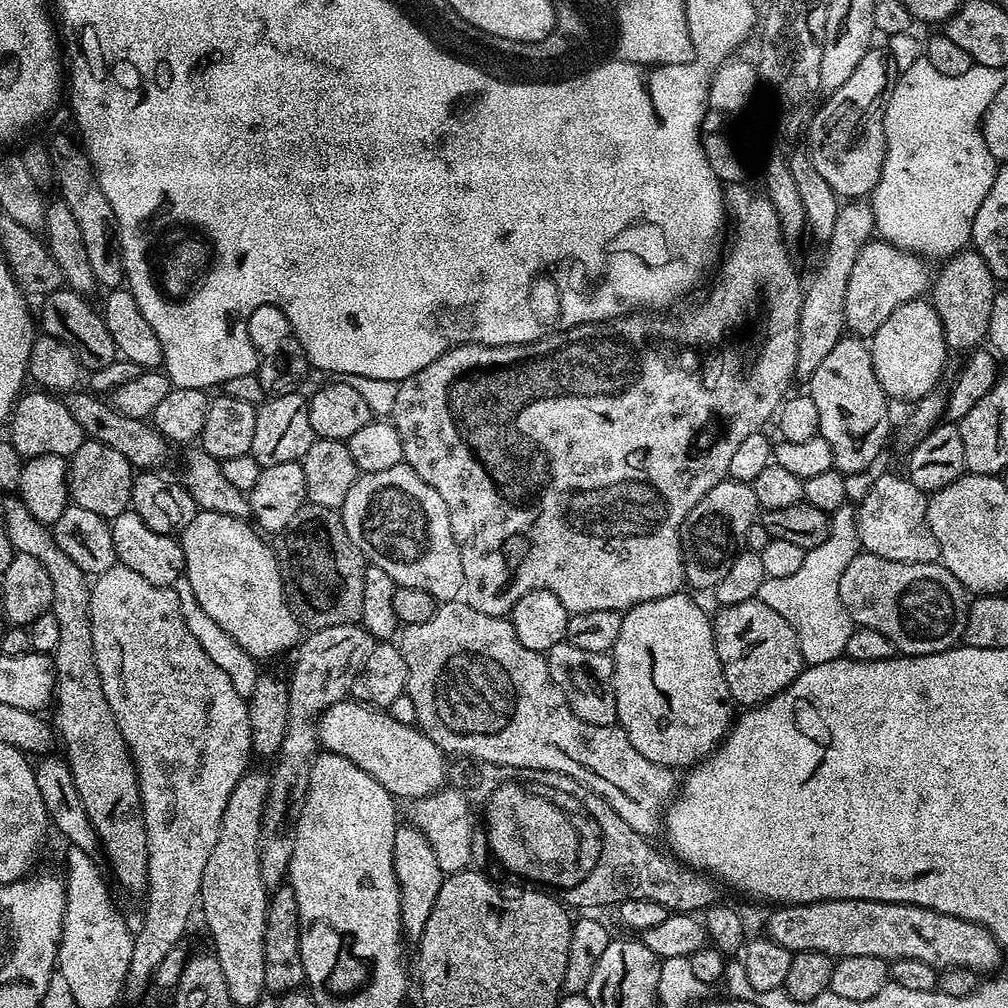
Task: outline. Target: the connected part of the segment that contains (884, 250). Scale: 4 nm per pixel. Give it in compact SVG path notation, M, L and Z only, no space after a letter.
M881 238L869 240L858 254L854 262L854 270L850 272L850 282L846 284L846 310L844 322L849 333L861 338L871 338L909 298L920 298L929 291L930 274L923 259L912 251L896 248Z

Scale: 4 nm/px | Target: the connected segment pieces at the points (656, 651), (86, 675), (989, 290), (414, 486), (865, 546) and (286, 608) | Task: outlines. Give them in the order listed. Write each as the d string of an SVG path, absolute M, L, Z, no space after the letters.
M683 591L675 592L662 598L654 598L650 602L635 604L633 608L627 609L622 615L622 630L618 630L618 642L612 647L611 657L614 666L614 698L616 699L616 718L619 727L624 729L626 738L630 738L630 746L638 750L638 754L650 758L650 762L658 762L662 766L673 770L691 769L701 760L712 755L716 751L721 740L728 735L734 723L734 701L730 690L726 686L726 678L722 670L722 662L718 658L718 650L712 633L712 620L707 616L690 597L684 596Z
M8 498L4 504L4 516L2 522L6 526L6 538L10 538L10 546L13 553L21 552L22 554L30 554L32 558L38 558L38 562L42 562L42 566L46 566L46 574L50 574L50 583L54 586L54 598L52 599L51 614L58 620L59 637L58 644L54 651L54 663L56 665L56 686L54 689L54 709L56 708L56 720L54 719L54 732L64 743L68 768L72 772L74 778L74 786L78 790L78 794L82 798L82 806L86 806L86 814L90 818L90 822L96 831L99 851L104 851L104 856L108 859L108 864L112 867L112 872L116 875L116 880L128 892L143 893L148 886L148 835L146 834L146 822L144 821L144 804L140 800L140 783L138 782L138 774L136 773L136 764L132 760L130 750L126 746L126 742L122 738L122 734L118 730L118 722L114 718L114 714L110 710L110 706L106 702L106 694L102 690L102 678L98 674L98 666L94 658L94 634L92 633L92 623L90 622L90 594L92 593L92 585L88 573L78 570L78 565L73 562L70 557L58 550L58 542L54 542L51 527L42 522L38 522L38 518L34 518L34 514L30 514L30 510L26 510L26 506L18 498Z
M961 250L945 259L942 266L944 266L944 269L941 270L937 278L935 275L934 283L930 288L930 303L942 322L944 341L946 341L953 353L964 351L964 353L967 353L969 350L979 349L985 343L988 335L991 307L994 306L995 296L998 291L998 281L992 275L990 266L986 266L984 259L975 250Z
M409 464L390 466L390 470L360 472L354 486L350 486L350 494L346 494L346 502L339 514L344 519L350 542L358 546L365 561L386 570L398 586L418 586L418 590L426 590L438 602L455 601L463 593L462 558L456 539L452 537L446 502L434 486L422 482L422 478L414 474Z
M907 475L880 476L855 509L856 533L863 551L903 564L930 564L940 560L938 542L928 528L928 496L909 482Z
M197 511L194 522L186 526L179 537L184 551L184 570L186 579L198 598L198 606L242 646L254 658L276 656L279 652L295 649L302 636L302 625L292 613L288 596L284 592L284 580L280 577L280 561L277 553L268 549L265 537L248 520L230 518L226 514Z

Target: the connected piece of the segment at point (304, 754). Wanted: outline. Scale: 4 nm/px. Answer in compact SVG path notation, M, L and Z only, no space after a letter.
M355 623L309 631L295 649L292 677L286 680L290 698L286 738L282 738L282 746L274 757L276 765L270 771L268 797L260 823L260 869L266 886L279 886L288 880L288 867L296 841L295 819L304 805L312 762L321 747L318 717L325 708L334 706L351 693L354 678L376 645L377 641L372 639L371 634Z

